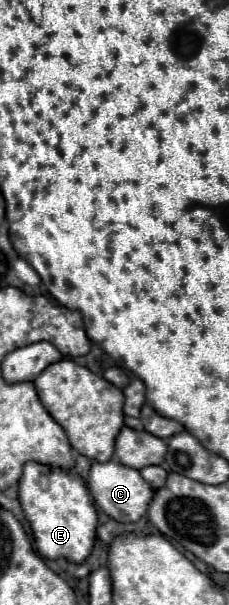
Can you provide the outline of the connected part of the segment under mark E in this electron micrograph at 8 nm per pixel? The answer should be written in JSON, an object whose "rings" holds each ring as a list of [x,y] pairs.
{"rings":[[[35,461],[25,463],[19,479],[19,503],[25,511],[25,519],[31,525],[35,547],[41,557],[65,557],[73,563],[81,563],[89,557],[95,543],[97,513],[85,483],[73,471]]]}

